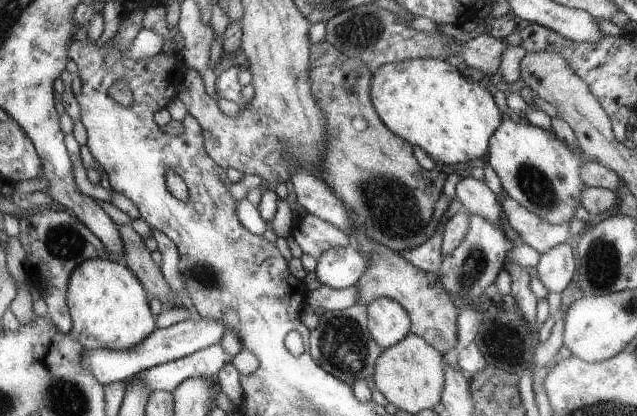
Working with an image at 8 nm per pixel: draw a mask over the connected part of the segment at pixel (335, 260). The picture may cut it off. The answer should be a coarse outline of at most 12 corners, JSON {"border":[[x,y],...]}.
{"border":[[353,245],[317,260],[316,277],[333,289],[350,288],[368,268]]}

